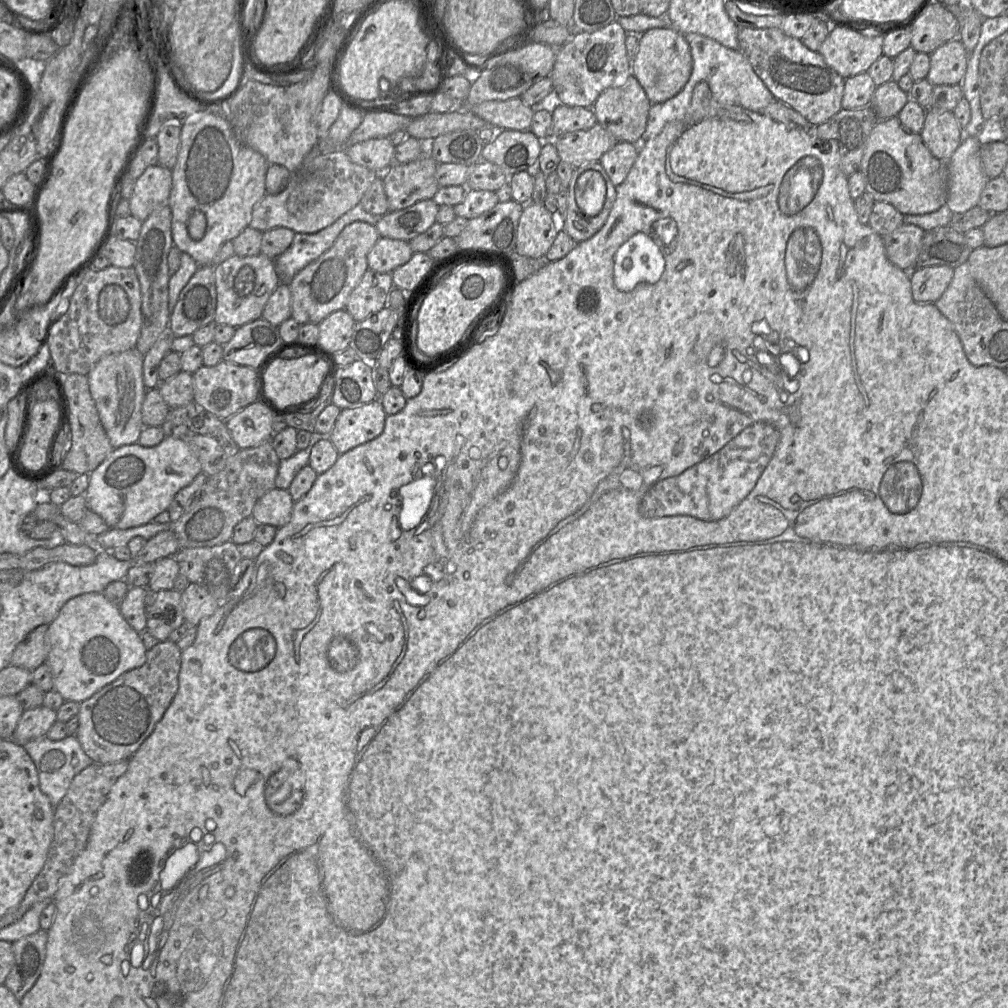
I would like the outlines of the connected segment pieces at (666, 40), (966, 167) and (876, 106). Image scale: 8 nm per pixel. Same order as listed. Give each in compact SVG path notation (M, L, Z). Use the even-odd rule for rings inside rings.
M669 26L653 28L639 37L639 50L631 61L631 74L638 80L652 104L675 96L687 83L692 71L690 47L684 34Z
M965 136L947 161L948 191L946 205L953 213L964 213L978 206L989 178L981 159L981 144L974 136Z
M890 80L876 87L869 106L878 120L886 120L897 117L908 100L908 94L899 88L897 82Z

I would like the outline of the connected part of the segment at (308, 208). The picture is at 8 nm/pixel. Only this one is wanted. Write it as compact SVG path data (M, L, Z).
M345 150L321 154L311 162L303 160L283 191L266 194L254 207L249 227L260 232L286 227L295 233L316 233L357 206L379 176L379 172L352 162Z

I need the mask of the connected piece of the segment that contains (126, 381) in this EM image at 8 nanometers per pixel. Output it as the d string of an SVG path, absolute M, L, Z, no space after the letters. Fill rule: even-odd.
M136 348L102 357L87 374L91 397L97 408L101 425L113 448L137 443L143 429L142 403L147 391L143 383L143 357Z

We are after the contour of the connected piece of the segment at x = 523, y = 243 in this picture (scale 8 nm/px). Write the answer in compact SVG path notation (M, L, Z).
M530 201L519 219L515 251L531 258L545 257L559 230L556 216L544 204Z

